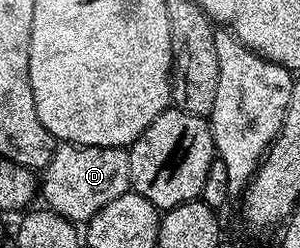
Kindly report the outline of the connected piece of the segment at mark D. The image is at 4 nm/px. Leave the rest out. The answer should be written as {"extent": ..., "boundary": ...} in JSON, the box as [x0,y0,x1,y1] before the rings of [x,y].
{"extent":[42,144,130,223],"boundary":[[[57,144],[50,163],[42,170],[42,201],[47,208],[73,223],[87,223],[110,199],[129,192],[130,159],[124,147]]]}

